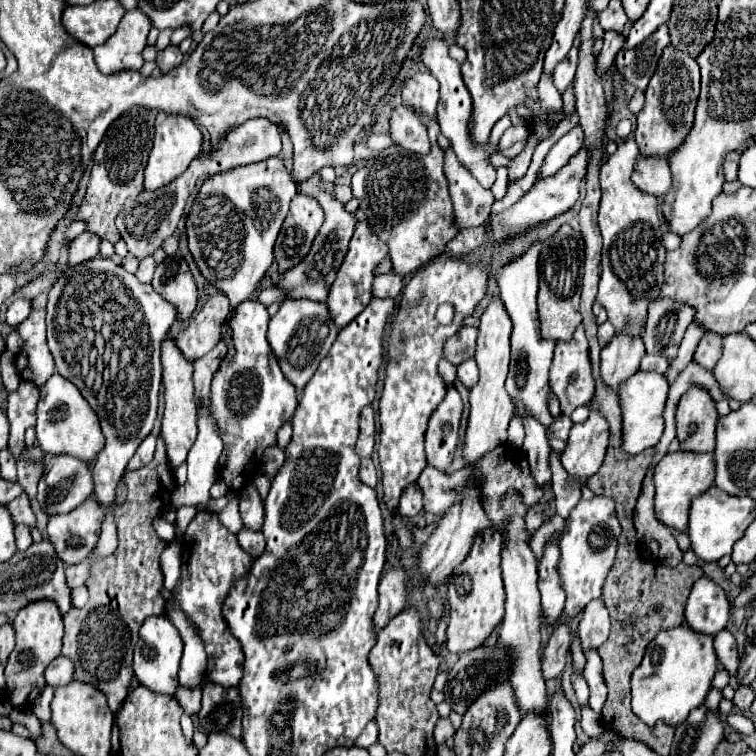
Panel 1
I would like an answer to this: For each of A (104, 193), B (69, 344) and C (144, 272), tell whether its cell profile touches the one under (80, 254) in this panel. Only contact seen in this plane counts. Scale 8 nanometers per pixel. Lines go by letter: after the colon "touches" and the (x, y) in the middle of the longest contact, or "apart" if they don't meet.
A: touches (93, 234)
B: touches (83, 262)
C: apart

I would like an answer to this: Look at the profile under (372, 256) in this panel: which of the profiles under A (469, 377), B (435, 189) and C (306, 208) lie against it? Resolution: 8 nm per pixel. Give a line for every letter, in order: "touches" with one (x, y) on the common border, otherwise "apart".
A: apart
B: touches (378, 237)
C: apart

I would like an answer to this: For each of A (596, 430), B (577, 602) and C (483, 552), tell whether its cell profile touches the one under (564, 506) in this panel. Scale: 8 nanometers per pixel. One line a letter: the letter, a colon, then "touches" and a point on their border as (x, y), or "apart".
A: touches (567, 473)
B: touches (573, 508)
C: apart

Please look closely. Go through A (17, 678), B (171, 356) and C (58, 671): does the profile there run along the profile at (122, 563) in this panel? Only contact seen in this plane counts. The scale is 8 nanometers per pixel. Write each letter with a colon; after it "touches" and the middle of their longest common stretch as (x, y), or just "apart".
A: touches (62, 633)
B: touches (166, 453)
C: touches (72, 663)

